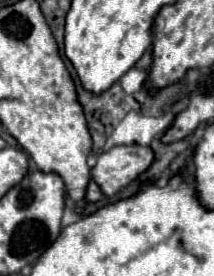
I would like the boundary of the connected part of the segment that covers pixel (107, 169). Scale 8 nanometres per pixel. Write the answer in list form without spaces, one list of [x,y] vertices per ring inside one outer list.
[[[123,144],[103,150],[97,164],[91,168],[91,178],[99,184],[101,192],[111,198],[117,190],[135,180],[153,162],[153,150],[139,144]]]

